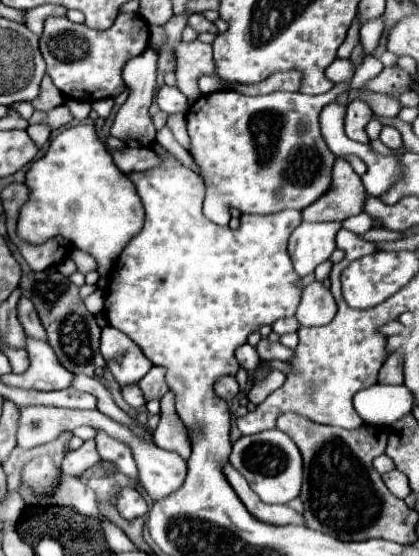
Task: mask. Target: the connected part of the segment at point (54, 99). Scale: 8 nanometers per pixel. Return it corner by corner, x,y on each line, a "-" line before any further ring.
45,76
43,82
41,82
41,94
39,94
39,98
33,102
33,106
35,106
37,110
47,112
47,110
51,110
51,108
55,108
55,106
61,106
61,104
65,104
65,96
55,88
55,84
51,84
51,78

